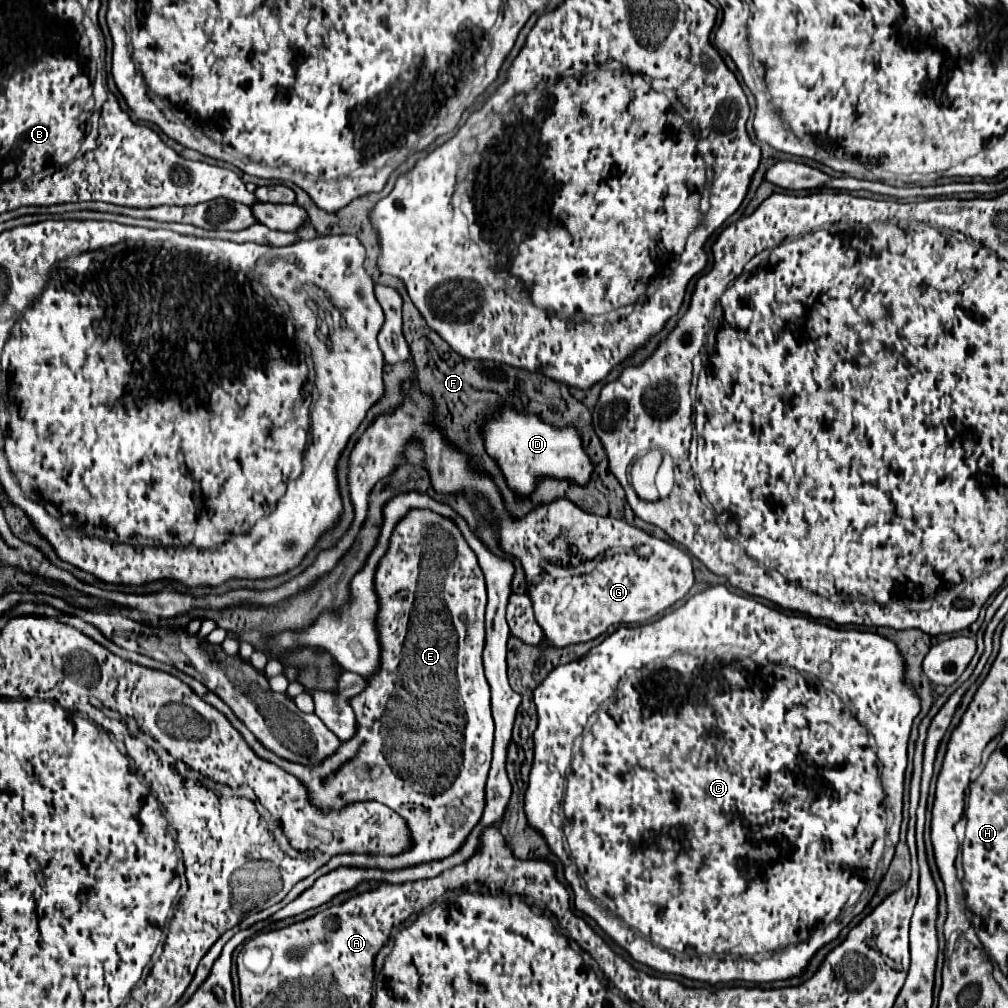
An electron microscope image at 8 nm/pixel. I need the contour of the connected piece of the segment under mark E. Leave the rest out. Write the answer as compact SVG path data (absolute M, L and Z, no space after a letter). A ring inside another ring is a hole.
M413 509L413 511L409 511L409 515L395 527L393 537L391 537L391 545L389 545L389 553L379 563L377 577L375 577L375 587L377 587L379 605L381 605L381 613L379 613L379 619L377 619L377 629L379 629L379 637L381 637L383 659L381 659L381 671L375 673L369 679L369 687L363 693L359 693L357 697L351 699L351 707L353 707L353 711L357 715L357 733L355 733L355 737L345 741L341 745L341 749L333 757L325 759L321 765L301 767L297 763L289 763L289 761L277 757L271 751L265 751L265 747L261 743L257 743L257 739L249 733L249 729L245 729L243 723L237 727L237 731L247 741L247 745L255 751L257 757L267 759L269 763L272 762L281 767L283 771L287 771L289 775L297 777L305 785L309 800L316 807L324 811L330 811L340 809L342 802L347 799L344 797L353 797L350 801L369 799L369 801L385 803L387 807L395 809L401 817L411 821L413 823L413 849L409 853L403 853L403 857L391 857L387 867L381 869L381 871L397 871L397 869L407 869L407 867L415 867L415 865L421 865L421 863L431 863L431 861L441 861L445 857L451 857L455 851L461 849L461 845L465 843L467 835L473 831L473 827L479 823L479 819L483 815L485 783L487 783L487 773L489 773L489 765L491 765L491 745L493 745L493 719L491 719L491 707L489 707L489 685L487 685L487 679L483 675L483 663L481 663L481 651L483 651L483 643L485 643L485 605L487 605L487 595L485 595L485 581L483 581L481 569L477 565L477 557L469 549L465 539L461 537L457 525L453 525L453 521L433 513L429 509ZM417 581L419 581L419 607L415 607Z

